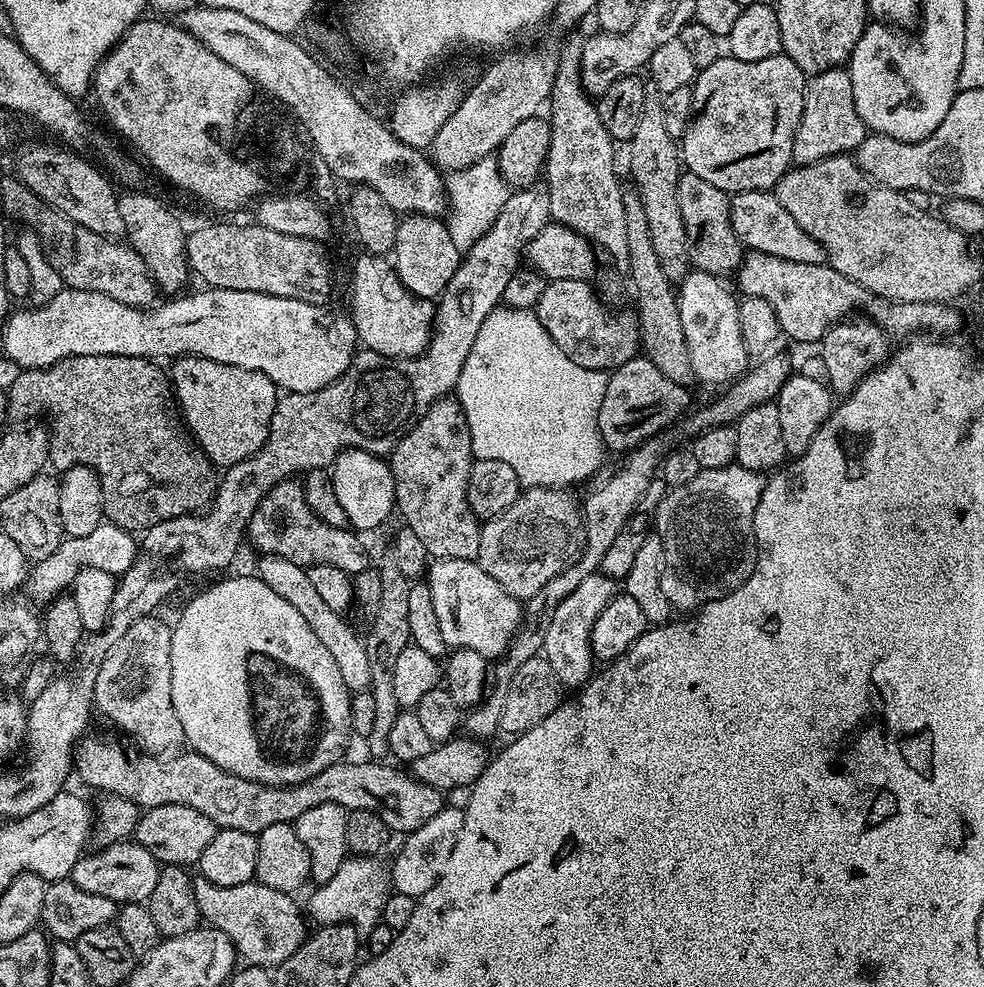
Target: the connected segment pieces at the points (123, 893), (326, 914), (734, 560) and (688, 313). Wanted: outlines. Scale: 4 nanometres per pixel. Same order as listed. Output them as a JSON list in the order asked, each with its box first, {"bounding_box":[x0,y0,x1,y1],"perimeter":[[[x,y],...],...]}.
[{"bounding_box":[70,838,162,906],"perimeter":[[[127,838],[114,844],[97,847],[96,850],[97,852],[89,851],[80,856],[78,862],[74,862],[70,879],[74,882],[74,886],[78,886],[78,890],[86,890],[86,894],[98,894],[101,898],[110,898],[110,902],[118,906],[143,904],[148,901],[150,894],[154,894],[154,886],[158,883],[158,874],[162,865],[154,858],[154,854],[150,854],[150,850],[146,850],[146,846],[136,843],[135,839]]]},{"bounding_box":[306,856,390,934],"perimeter":[[[356,856],[355,858],[346,858],[342,862],[342,866],[338,870],[338,874],[334,874],[334,878],[330,878],[330,882],[322,885],[322,890],[316,890],[316,893],[309,898],[306,903],[306,912],[309,917],[317,925],[325,924],[347,924],[349,922],[355,924],[356,931],[366,934],[370,930],[374,930],[374,926],[381,923],[384,915],[384,907],[386,906],[386,898],[390,895],[390,872],[387,867],[384,868],[379,864],[376,856]]]},{"bounding_box":[654,463,765,613],"perimeter":[[[737,463],[721,468],[701,468],[692,481],[686,482],[686,486],[668,488],[665,496],[656,500],[654,532],[660,537],[664,551],[662,591],[677,613],[695,612],[709,600],[717,600],[738,590],[738,586],[742,586],[746,578],[754,574],[758,555],[754,514],[758,510],[765,483],[765,477],[761,473],[748,470]]]},{"bounding_box":[678,270,750,385],"perimeter":[[[692,270],[678,284],[678,314],[682,314],[690,366],[694,366],[694,374],[701,385],[729,385],[738,380],[750,364],[750,354],[746,342],[742,342],[742,326],[738,322],[740,300],[732,297],[733,289],[728,289],[724,283],[719,276]]]}]

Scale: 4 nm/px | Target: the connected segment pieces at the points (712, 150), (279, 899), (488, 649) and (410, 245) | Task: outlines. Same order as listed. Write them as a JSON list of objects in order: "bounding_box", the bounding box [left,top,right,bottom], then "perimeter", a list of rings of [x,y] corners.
[{"bounding_box":[682,54,805,194],"perimeter":[[[724,54],[710,66],[699,69],[691,85],[692,117],[682,137],[683,167],[729,194],[772,190],[792,164],[794,134],[802,118],[805,79],[804,71],[783,54],[762,58],[762,62],[742,62]]]},{"bounding_box":[192,878,310,970],"perimeter":[[[203,878],[193,879],[192,885],[201,921],[207,927],[222,930],[236,947],[239,959],[248,964],[274,970],[298,951],[310,935],[305,909],[301,905],[299,908],[287,892],[270,890],[270,886],[255,882],[219,888]]]},{"bounding_box":[426,560,521,662],"perimeter":[[[432,560],[426,572],[426,583],[434,598],[438,630],[442,630],[442,638],[446,638],[449,649],[478,650],[478,654],[490,662],[503,657],[513,636],[520,630],[521,601],[490,578],[476,560]]]},{"bounding_box":[394,214,457,301],"perimeter":[[[408,214],[397,226],[394,265],[398,278],[402,280],[402,285],[406,286],[406,289],[423,300],[435,301],[456,273],[457,261],[444,257],[444,252],[453,251],[451,240],[446,238],[447,234],[447,223],[435,216]]]}]

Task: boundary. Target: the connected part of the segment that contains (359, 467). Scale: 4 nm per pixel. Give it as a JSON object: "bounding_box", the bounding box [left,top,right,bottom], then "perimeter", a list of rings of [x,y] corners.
{"bounding_box":[331,448,396,534],"perimeter":[[[349,448],[336,457],[336,463],[331,465],[332,481],[334,482],[334,494],[338,494],[338,503],[342,510],[346,510],[346,518],[349,525],[357,533],[365,534],[371,528],[384,524],[388,515],[393,515],[396,508],[396,491],[394,490],[394,478],[387,459],[370,454],[366,450]]]}

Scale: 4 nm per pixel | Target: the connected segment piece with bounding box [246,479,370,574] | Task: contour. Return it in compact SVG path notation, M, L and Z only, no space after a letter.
M295 479L283 480L268 490L268 495L248 519L246 540L266 556L281 556L301 566L329 564L338 570L355 574L370 567L368 552L361 537L348 528L332 528L310 510L303 483Z

